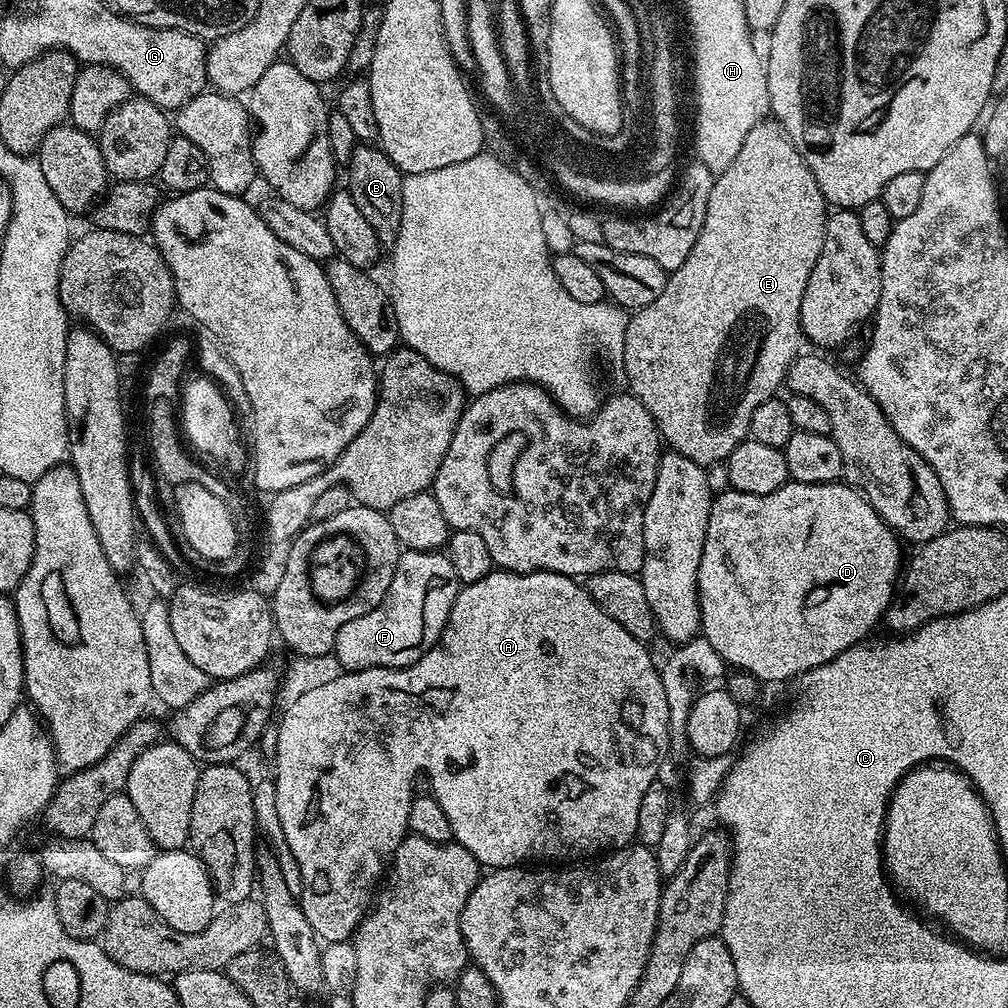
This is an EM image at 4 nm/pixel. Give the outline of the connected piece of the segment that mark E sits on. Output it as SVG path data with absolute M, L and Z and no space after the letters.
M772 118L761 120L758 126L754 126L754 130L750 130L750 134L746 134L746 142L742 142L742 150L738 150L738 155L734 157L734 162L730 162L730 166L726 166L726 170L719 173L719 175L713 179L712 189L710 190L710 202L706 206L706 222L702 222L702 230L698 234L698 242L694 242L694 250L690 250L690 255L686 258L686 262L682 262L682 266L678 266L678 270L674 270L669 275L662 294L658 294L658 298L654 298L654 302L650 302L650 306L631 313L628 325L626 326L626 334L624 335L622 365L624 364L624 376L628 379L629 385L627 384L627 387L630 389L632 395L644 403L646 410L650 410L650 414L654 418L656 429L660 432L663 443L667 445L671 451L680 452L690 461L707 466L709 464L718 464L727 461L728 455L730 455L742 441L749 439L750 418L754 418L754 410L758 410L758 406L762 406L762 402L773 399L773 397L779 393L776 391L782 388L782 385L787 381L790 366L796 361L796 357L801 355L802 348L800 348L800 344L802 345L802 333L800 330L800 311L802 310L802 294L806 294L806 282L810 282L810 270L814 270L814 262L818 262L818 254L822 254L824 227L828 221L829 211L830 208L825 201L822 190L818 190L818 182L814 178L814 174L810 174L810 166L806 166L802 154L798 154L796 147L788 141L788 136L784 133L783 128Z

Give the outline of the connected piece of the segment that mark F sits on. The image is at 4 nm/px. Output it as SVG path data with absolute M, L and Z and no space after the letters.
M401 551L390 590L377 608L346 622L338 630L334 655L344 672L361 672L367 668L405 668L416 664L436 640L448 621L454 598L461 590L454 566L443 551Z

